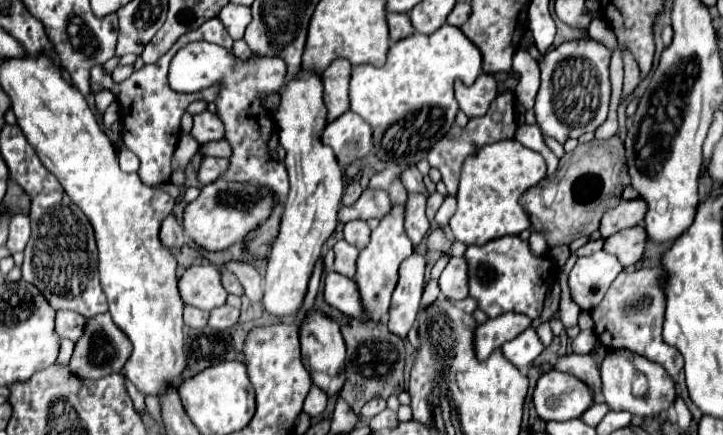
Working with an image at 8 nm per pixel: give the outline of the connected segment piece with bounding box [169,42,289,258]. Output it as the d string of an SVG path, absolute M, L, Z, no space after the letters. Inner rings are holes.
M197 42L197 44L187 44L183 46L169 68L169 84L177 92L197 92L203 88L209 88L215 82L223 82L223 88L215 100L217 104L217 114L221 116L225 124L225 140L233 148L231 156L231 166L225 172L227 180L233 182L257 182L259 186L271 188L279 196L279 206L275 206L273 216L257 230L253 232L245 242L249 254L263 258L271 244L273 236L270 234L271 226L277 226L281 220L281 208L285 202L285 196L289 192L289 180L287 180L287 170L283 162L277 156L277 146L279 146L279 136L277 136L277 126L271 118L271 114L261 106L259 94L263 92L279 92L281 84L285 80L285 62L277 58L261 60L257 56L251 56L247 62L235 58L233 54L227 54L225 48L209 42ZM267 130L269 130L269 142L267 142Z

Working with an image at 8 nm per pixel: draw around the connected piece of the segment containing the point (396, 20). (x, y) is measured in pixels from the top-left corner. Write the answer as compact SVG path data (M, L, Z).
M387 14L387 24L389 24L391 42L407 38L407 36L411 36L415 32L413 26L409 24L409 16L407 14Z

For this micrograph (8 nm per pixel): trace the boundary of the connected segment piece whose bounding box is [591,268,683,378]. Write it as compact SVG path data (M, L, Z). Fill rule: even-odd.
M641 268L637 272L621 272L615 282L611 284L609 292L605 294L605 298L601 300L601 304L597 308L593 308L593 322L595 322L595 334L597 338L603 342L605 348L625 348L625 350L631 350L639 356L645 356L647 360L651 362L657 362L661 364L667 374L671 378L675 378L681 370L683 370L683 356L677 348L669 346L663 342L663 336L661 336L661 330L663 330L663 318L665 318L665 292L661 288L661 284L665 284L667 276L661 268Z

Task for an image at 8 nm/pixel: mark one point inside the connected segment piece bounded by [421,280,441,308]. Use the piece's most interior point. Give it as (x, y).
(432, 291)

